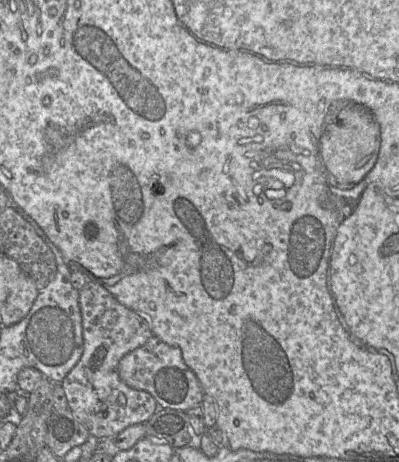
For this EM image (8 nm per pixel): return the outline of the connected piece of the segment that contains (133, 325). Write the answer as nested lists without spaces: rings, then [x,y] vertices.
[[[89,282],[79,290],[84,348],[79,362],[61,382],[73,415],[85,425],[90,435],[107,438],[127,427],[143,424],[157,410],[158,404],[146,391],[126,385],[118,373],[120,360],[144,345],[153,332],[146,317],[121,304],[101,284]]]

